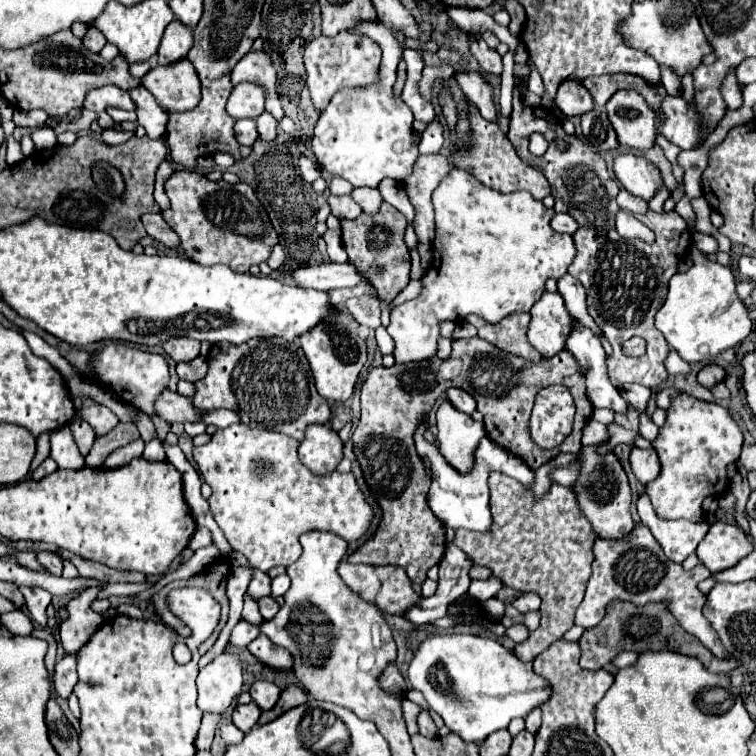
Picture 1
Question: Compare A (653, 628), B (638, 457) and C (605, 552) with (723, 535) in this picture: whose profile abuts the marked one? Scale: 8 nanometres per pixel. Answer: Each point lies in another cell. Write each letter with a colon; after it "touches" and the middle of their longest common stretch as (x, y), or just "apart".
A: apart
B: apart
C: touches (706, 567)

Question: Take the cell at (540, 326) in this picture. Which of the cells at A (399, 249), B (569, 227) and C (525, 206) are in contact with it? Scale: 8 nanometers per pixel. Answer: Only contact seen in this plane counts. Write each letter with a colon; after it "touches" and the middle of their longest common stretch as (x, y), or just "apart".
A: apart
B: apart
C: touches (536, 301)

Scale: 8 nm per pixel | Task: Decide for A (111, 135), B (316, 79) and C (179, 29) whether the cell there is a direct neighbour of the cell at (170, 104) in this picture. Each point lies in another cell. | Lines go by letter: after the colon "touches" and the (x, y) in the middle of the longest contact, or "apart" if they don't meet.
A: apart
B: apart
C: touches (170, 63)

